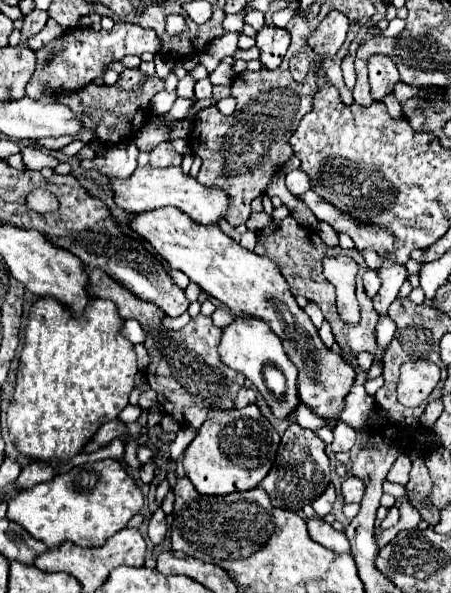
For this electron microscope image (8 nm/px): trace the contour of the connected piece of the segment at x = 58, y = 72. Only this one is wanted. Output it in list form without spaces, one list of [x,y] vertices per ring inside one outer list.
[[[116,23],[110,31],[96,31],[92,27],[74,27],[70,33],[62,33],[58,39],[50,41],[46,47],[36,49],[36,71],[28,81],[26,95],[32,99],[52,99],[66,93],[76,93],[86,85],[100,79],[112,61],[120,61],[126,55],[142,55],[142,53],[158,53],[160,39],[154,29],[146,29],[136,23]]]

